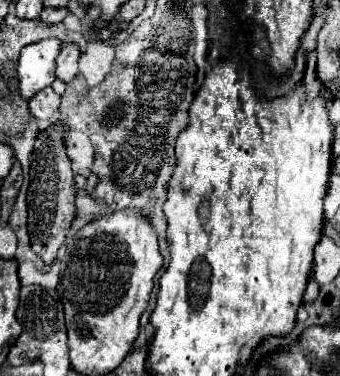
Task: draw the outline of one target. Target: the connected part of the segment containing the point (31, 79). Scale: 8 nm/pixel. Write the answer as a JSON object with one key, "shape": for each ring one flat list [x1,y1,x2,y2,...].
{"shape":[[53,39,37,41,21,49,19,57,19,89,25,99,31,99,37,91,49,87,55,81,55,61,61,51,61,43]]}

